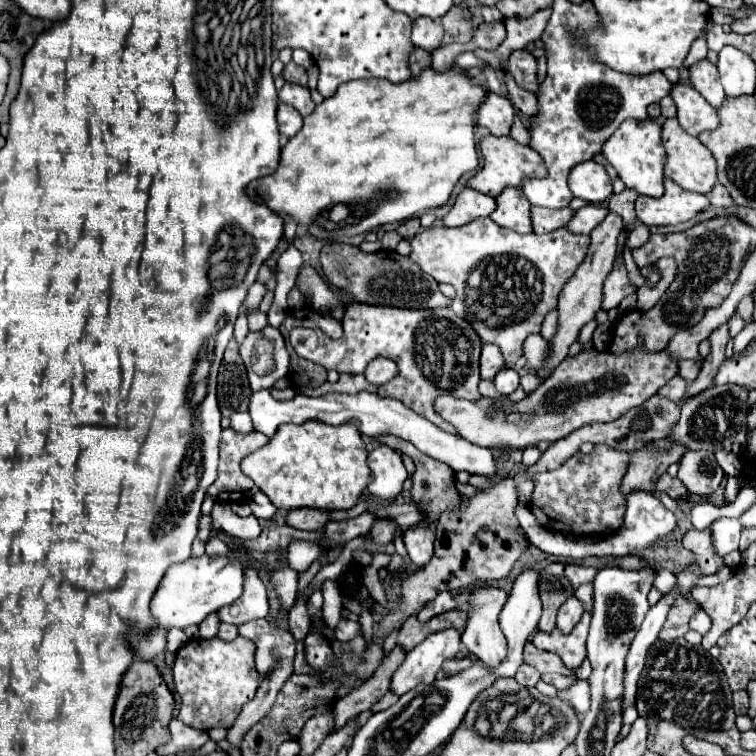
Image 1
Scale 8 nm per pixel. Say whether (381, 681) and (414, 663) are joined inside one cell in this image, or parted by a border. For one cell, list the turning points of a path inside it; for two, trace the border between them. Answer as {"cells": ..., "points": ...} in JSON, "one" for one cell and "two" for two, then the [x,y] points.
{"cells":"two","points":[[390,690],[391,679],[393,678],[395,671],[397,671],[397,669],[401,666],[401,663],[403,663],[403,661],[405,660],[407,652]]}

